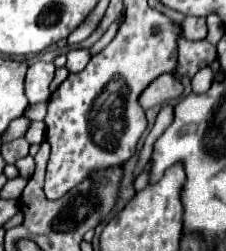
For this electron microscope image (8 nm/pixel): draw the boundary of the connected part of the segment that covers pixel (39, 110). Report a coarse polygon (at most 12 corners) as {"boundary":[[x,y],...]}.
{"boundary":[[47,102],[29,105],[24,114],[31,121],[43,121]]}

